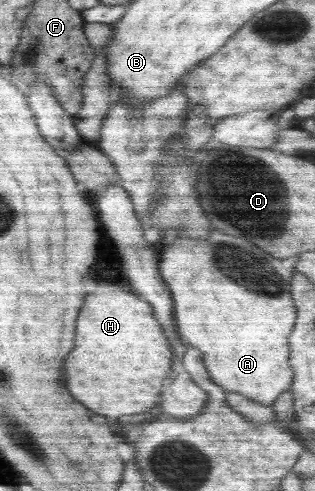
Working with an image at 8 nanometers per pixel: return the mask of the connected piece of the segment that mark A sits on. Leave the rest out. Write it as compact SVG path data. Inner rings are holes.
M216 229L204 241L178 237L160 255L160 273L172 297L178 333L188 341L188 345L203 353L209 376L224 391L242 394L271 407L282 392L290 390L294 370L288 367L289 335L297 316L290 289L297 262L297 257L274 259L250 244L246 237L230 237Z

